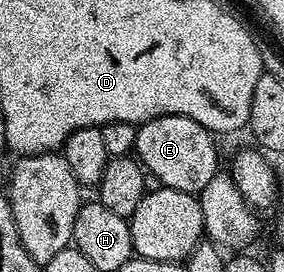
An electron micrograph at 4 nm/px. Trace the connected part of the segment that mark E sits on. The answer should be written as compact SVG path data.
M165 115L164 117L156 117L138 127L133 154L138 162L146 168L147 172L160 177L163 187L171 187L189 195L198 195L204 189L204 185L208 185L208 181L212 181L212 177L219 174L220 171L220 167L218 167L218 147L214 144L214 139L215 136L209 129L196 121L192 121L192 117Z

